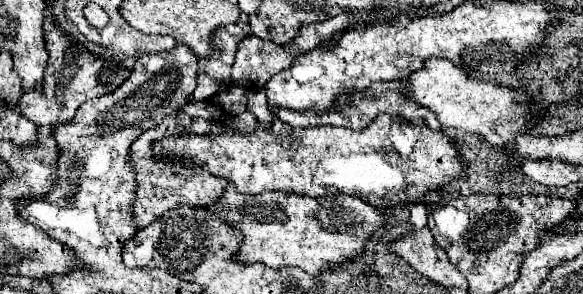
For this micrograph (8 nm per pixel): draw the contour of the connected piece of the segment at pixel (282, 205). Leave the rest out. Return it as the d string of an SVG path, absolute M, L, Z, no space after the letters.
M230 185L228 193L224 193L224 201L220 201L220 205L208 205L206 209L242 231L244 239L238 251L238 261L264 263L272 269L300 267L312 275L326 273L332 267L358 259L372 233L384 227L384 215L362 197L354 195L316 199L284 191L248 195Z

